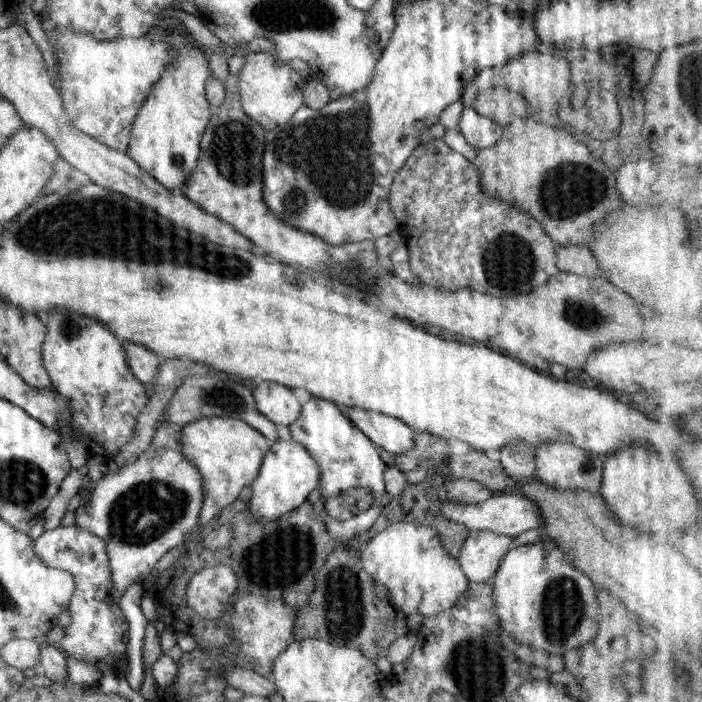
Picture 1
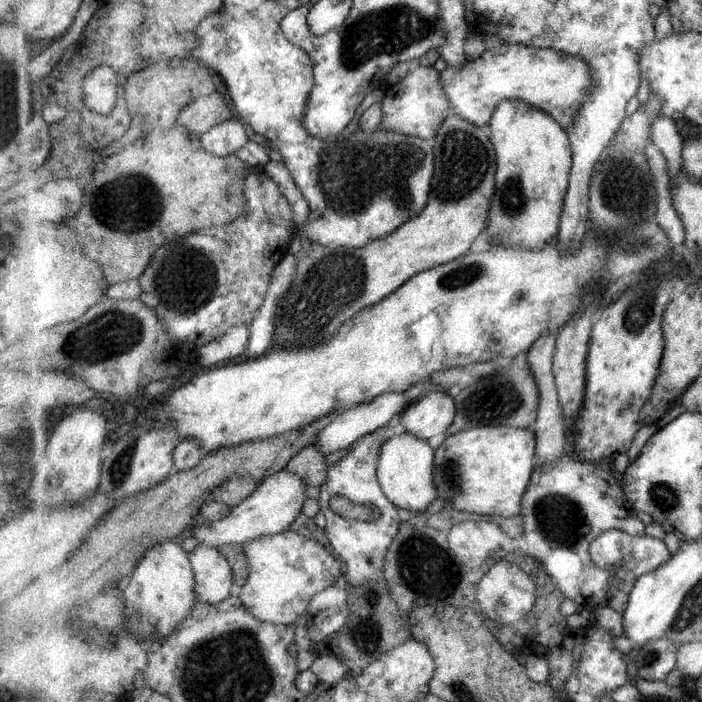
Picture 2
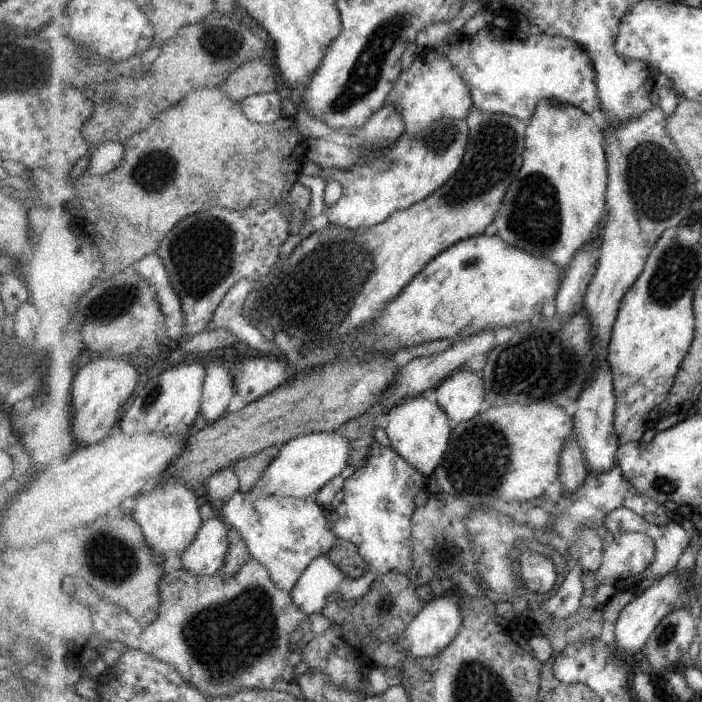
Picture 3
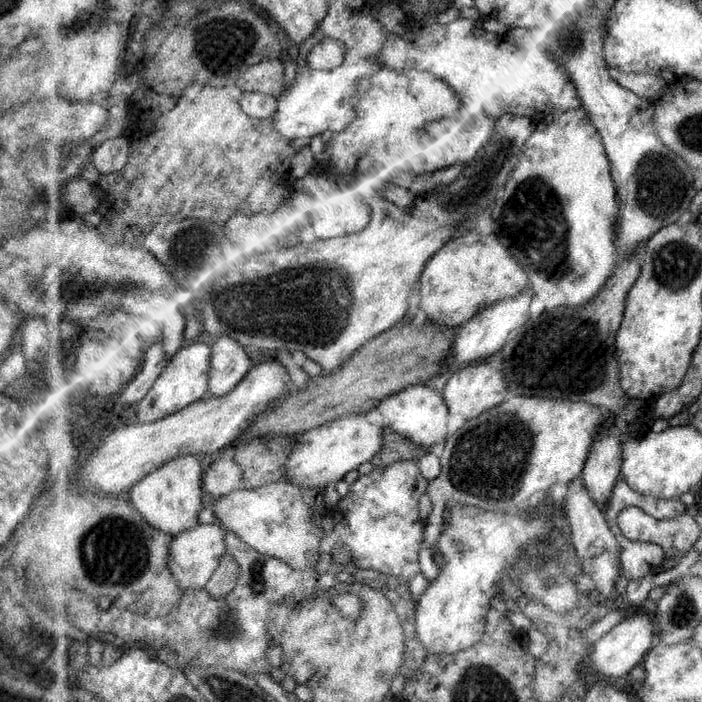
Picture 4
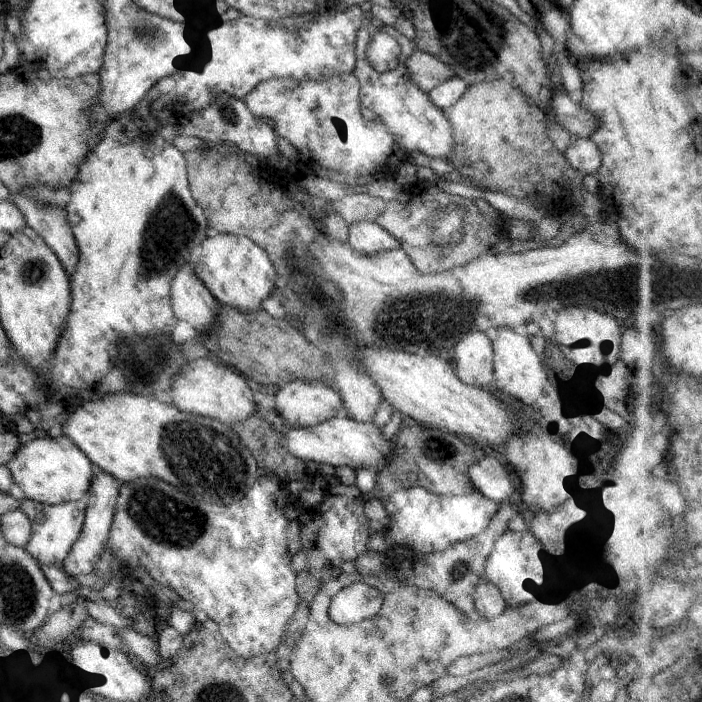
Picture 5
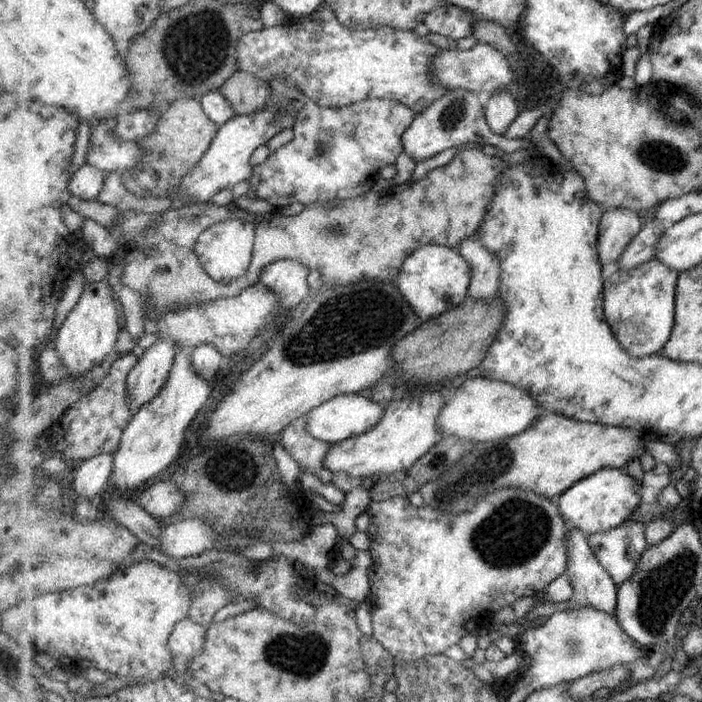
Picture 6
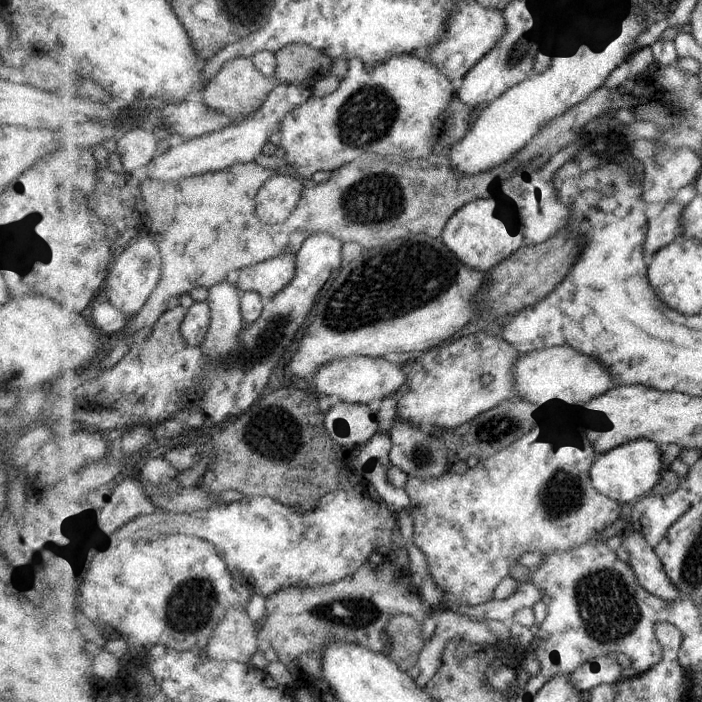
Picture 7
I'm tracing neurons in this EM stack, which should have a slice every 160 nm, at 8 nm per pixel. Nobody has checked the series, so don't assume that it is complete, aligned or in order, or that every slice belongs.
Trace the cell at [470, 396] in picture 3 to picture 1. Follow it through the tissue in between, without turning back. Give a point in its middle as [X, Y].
[276, 404]

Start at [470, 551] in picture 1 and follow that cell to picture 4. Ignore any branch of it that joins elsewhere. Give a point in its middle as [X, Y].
[196, 555]

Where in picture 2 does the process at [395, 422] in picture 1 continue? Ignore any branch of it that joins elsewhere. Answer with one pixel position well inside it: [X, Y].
[342, 434]

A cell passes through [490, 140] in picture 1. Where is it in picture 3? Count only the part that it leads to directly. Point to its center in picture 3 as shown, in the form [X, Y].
[266, 108]

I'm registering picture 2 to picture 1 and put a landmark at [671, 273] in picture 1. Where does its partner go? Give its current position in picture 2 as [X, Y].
[28, 294]

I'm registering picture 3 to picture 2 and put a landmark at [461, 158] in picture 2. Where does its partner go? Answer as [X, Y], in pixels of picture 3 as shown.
[492, 138]

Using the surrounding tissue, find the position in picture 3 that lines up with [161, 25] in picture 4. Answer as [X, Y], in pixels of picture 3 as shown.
[165, 22]

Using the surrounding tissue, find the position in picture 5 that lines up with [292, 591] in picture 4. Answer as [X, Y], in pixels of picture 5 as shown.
[413, 594]

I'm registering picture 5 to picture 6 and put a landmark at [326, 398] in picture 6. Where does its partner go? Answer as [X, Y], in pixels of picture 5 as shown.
[342, 376]

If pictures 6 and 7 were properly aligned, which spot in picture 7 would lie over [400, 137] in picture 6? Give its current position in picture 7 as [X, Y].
[445, 100]

